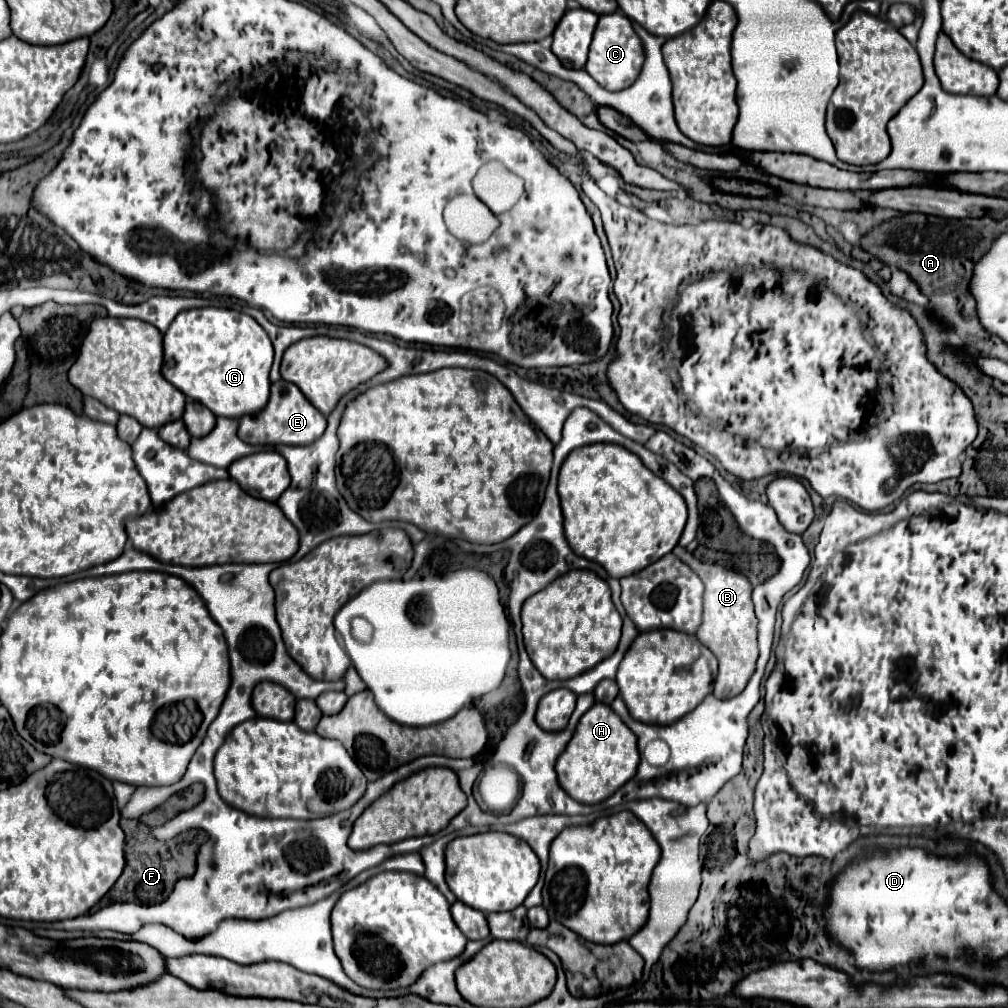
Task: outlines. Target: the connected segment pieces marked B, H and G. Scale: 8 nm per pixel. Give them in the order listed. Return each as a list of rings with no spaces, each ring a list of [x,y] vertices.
[[[677,545],[673,549],[673,553],[683,563],[687,563],[705,585],[703,621],[697,629],[697,637],[719,659],[719,675],[715,679],[713,695],[719,699],[739,695],[747,687],[747,683],[755,671],[755,661],[757,661],[757,619],[753,613],[753,603],[751,603],[751,589],[753,587],[743,573],[737,573],[737,571],[721,567],[721,565],[703,563],[699,559],[695,559],[681,545]]]
[[[593,703],[593,707],[579,719],[577,731],[565,751],[557,759],[557,779],[561,787],[579,803],[601,803],[611,797],[623,783],[627,783],[639,767],[637,737],[621,717],[605,703]]]
[[[203,307],[179,313],[165,333],[163,377],[189,399],[209,407],[217,417],[239,419],[259,413],[269,399],[271,339],[253,319],[233,309]]]

